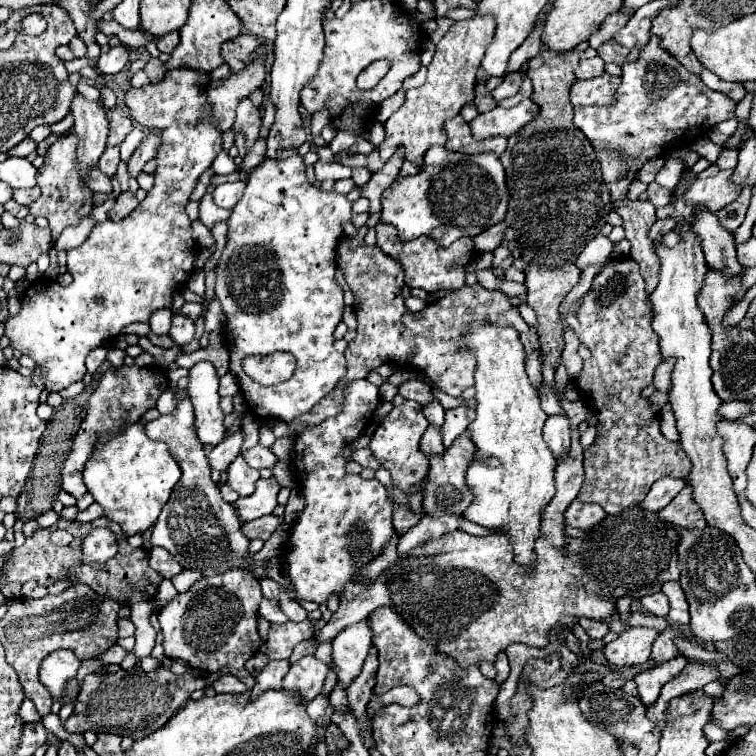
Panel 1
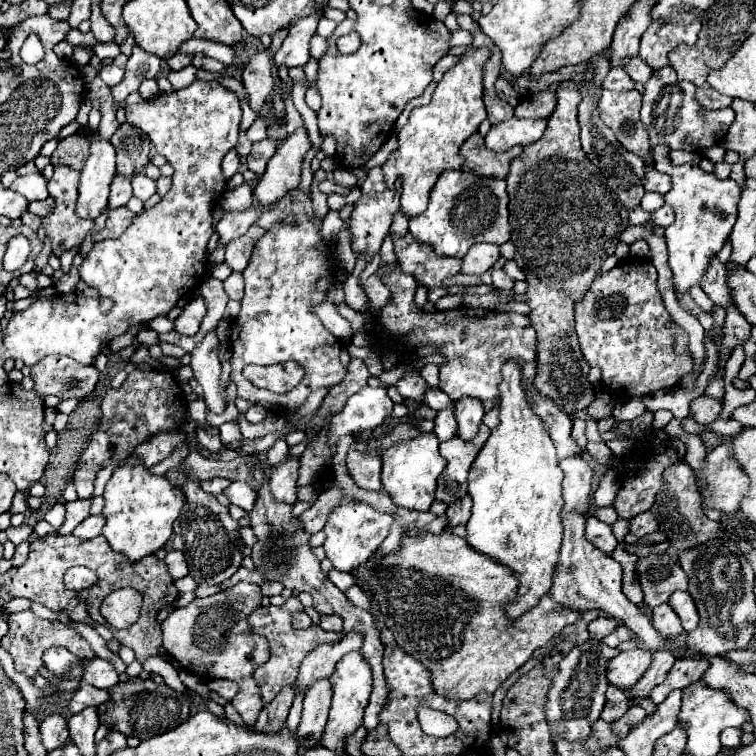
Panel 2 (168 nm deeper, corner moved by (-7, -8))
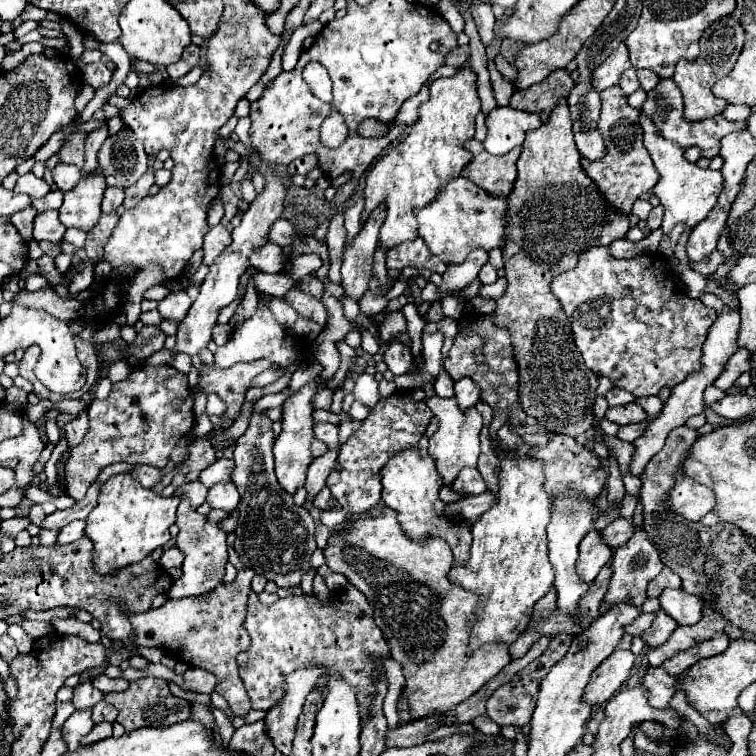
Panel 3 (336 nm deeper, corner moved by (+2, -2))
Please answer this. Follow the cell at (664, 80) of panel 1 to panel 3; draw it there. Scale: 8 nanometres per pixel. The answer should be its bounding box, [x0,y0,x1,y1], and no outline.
[641,78,745,158]

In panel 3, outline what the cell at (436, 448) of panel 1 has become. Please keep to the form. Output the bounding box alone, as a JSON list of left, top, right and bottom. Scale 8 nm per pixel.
[435,370,453,398]

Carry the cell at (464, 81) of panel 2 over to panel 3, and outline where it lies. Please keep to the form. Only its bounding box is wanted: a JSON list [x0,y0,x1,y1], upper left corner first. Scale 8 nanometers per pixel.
[363,68,481,248]

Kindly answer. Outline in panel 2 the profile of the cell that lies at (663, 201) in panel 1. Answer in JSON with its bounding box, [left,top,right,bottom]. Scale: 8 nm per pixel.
[652,204,674,228]

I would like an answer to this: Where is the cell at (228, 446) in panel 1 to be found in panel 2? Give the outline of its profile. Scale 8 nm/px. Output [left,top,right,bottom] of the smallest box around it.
[202,478,230,494]

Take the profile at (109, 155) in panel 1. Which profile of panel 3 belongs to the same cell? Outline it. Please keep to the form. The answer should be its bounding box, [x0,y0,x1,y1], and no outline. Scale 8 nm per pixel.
[103,188,123,212]

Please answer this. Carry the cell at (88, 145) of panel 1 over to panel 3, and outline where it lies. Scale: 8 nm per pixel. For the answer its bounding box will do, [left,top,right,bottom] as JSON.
[59,170,105,232]

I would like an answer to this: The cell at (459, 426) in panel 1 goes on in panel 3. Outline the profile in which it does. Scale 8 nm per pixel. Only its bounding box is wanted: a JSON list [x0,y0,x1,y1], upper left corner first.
[455,378,479,410]

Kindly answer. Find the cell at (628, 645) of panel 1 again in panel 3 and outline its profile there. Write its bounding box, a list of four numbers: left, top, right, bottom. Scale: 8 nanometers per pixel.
[585,650,637,706]

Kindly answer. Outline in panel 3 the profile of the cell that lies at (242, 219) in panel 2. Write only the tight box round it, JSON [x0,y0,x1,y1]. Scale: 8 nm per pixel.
[203,224,231,266]

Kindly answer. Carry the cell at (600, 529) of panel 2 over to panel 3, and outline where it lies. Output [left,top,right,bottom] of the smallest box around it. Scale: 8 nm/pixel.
[577,530,611,584]

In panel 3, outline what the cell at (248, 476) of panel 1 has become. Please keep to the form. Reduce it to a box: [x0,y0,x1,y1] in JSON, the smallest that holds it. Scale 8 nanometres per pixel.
[207,482,239,512]

